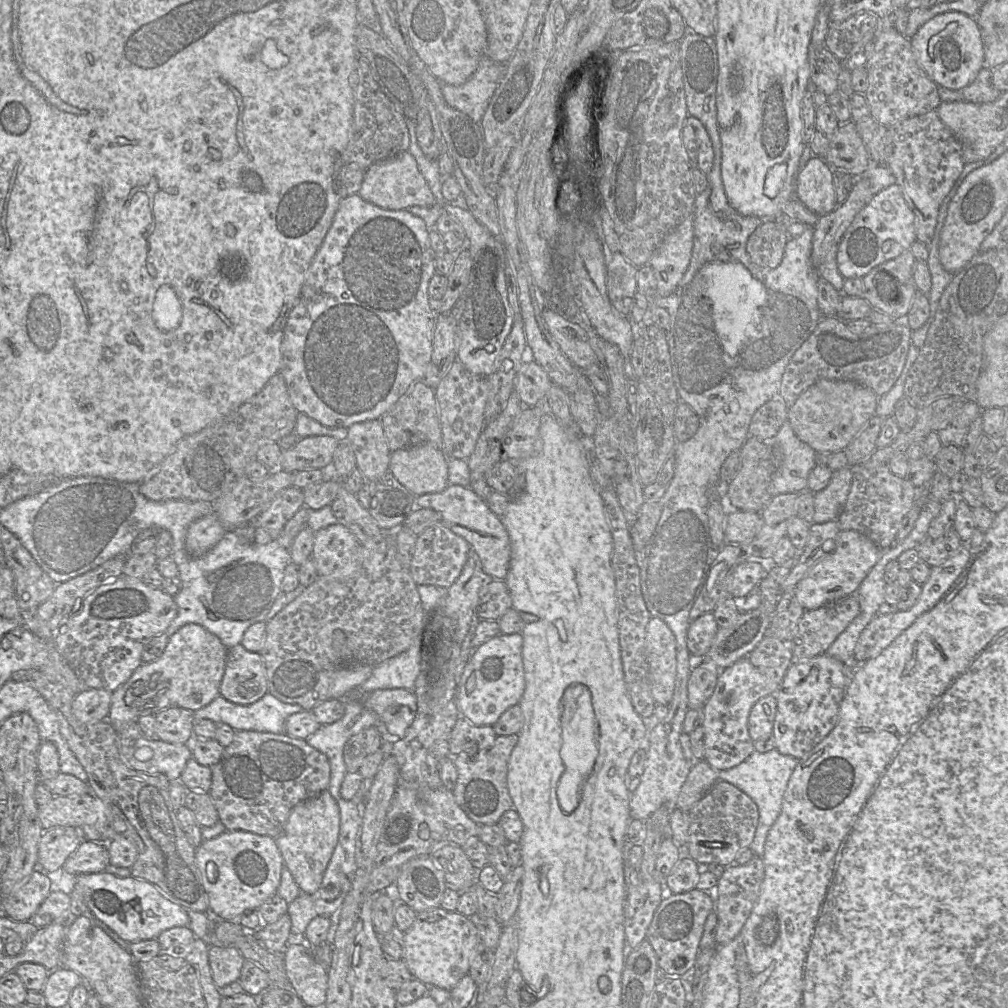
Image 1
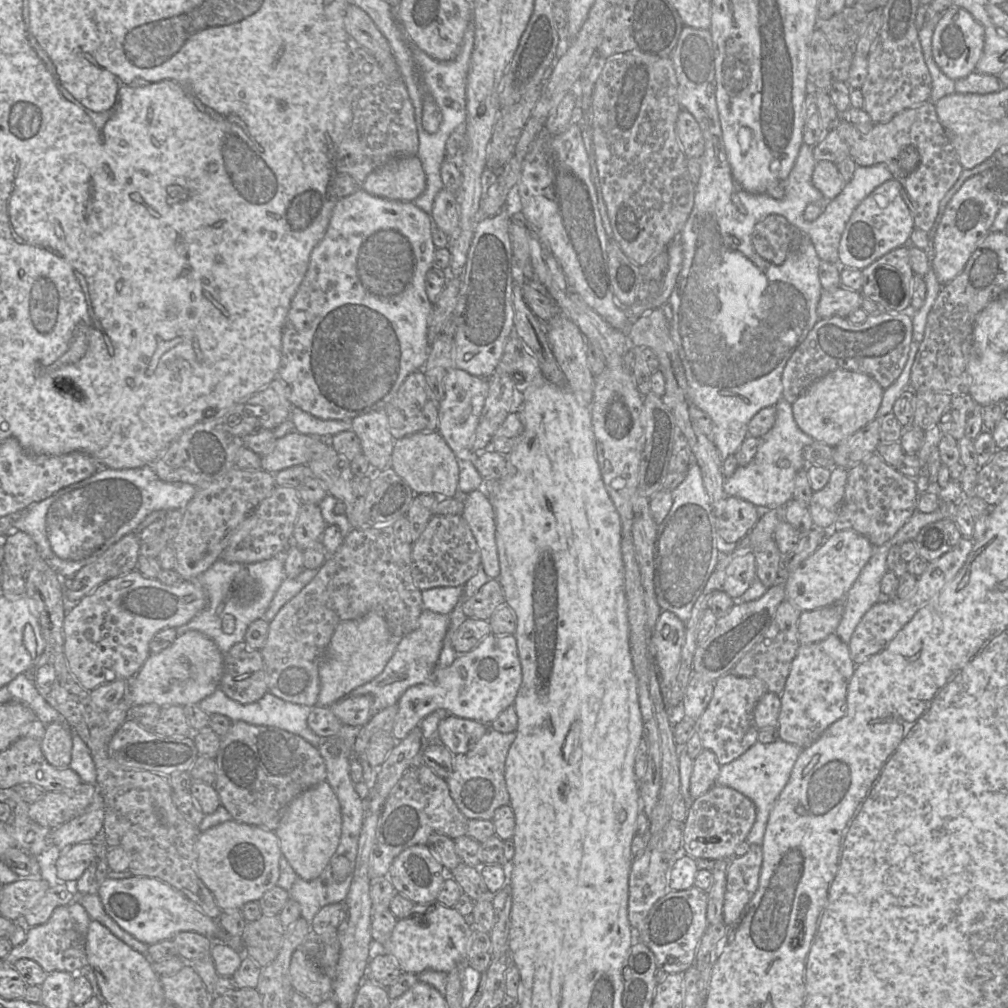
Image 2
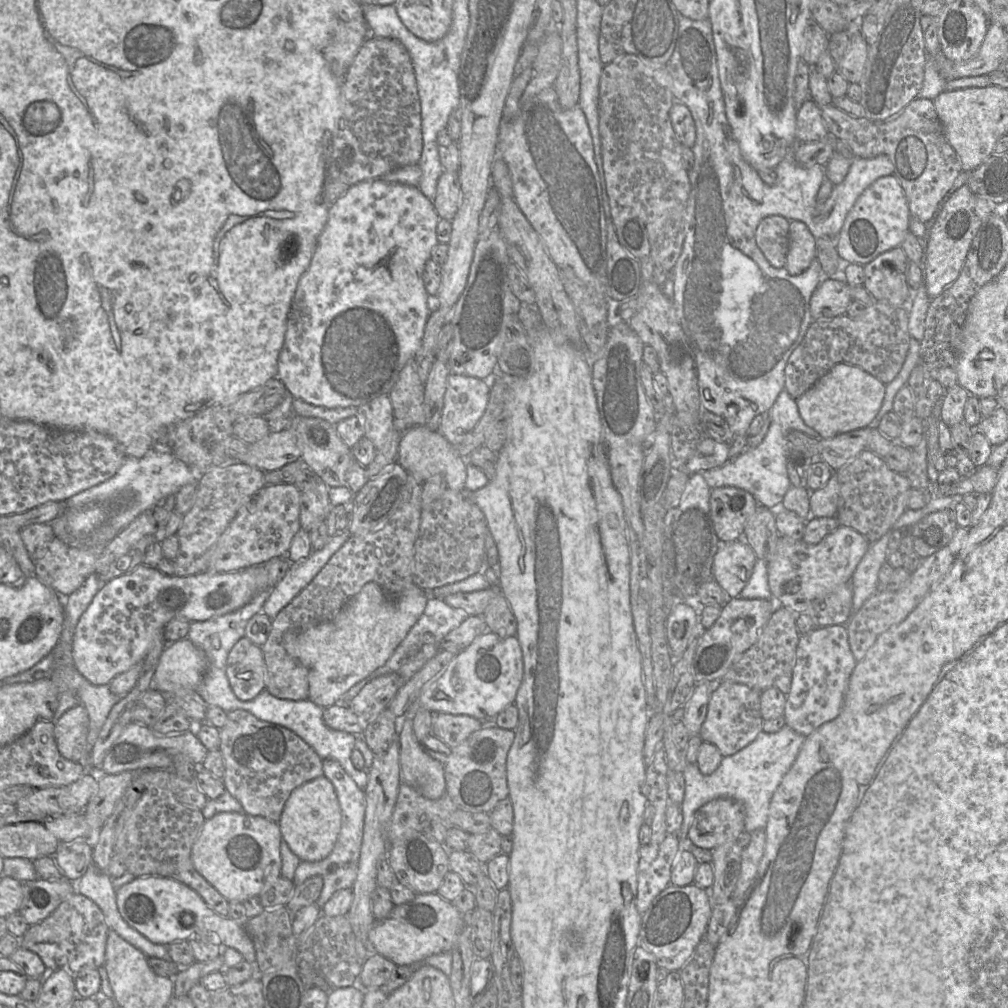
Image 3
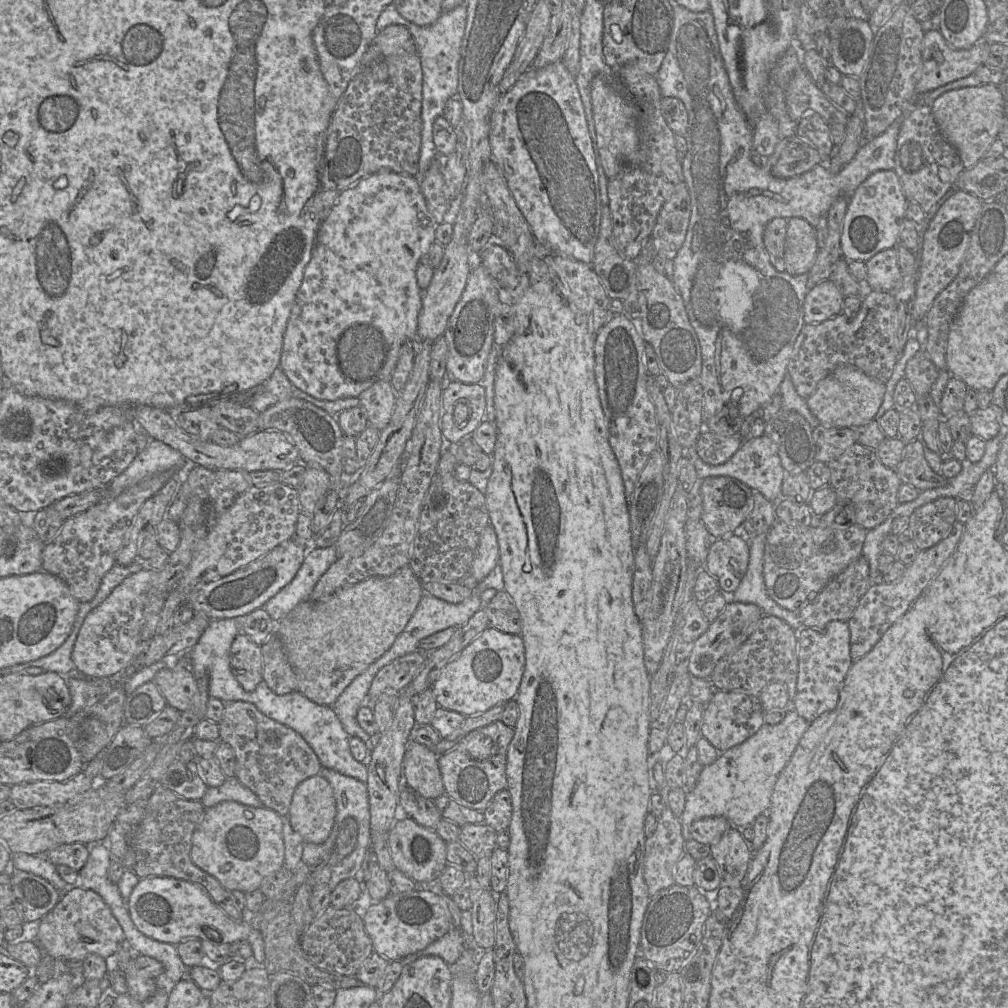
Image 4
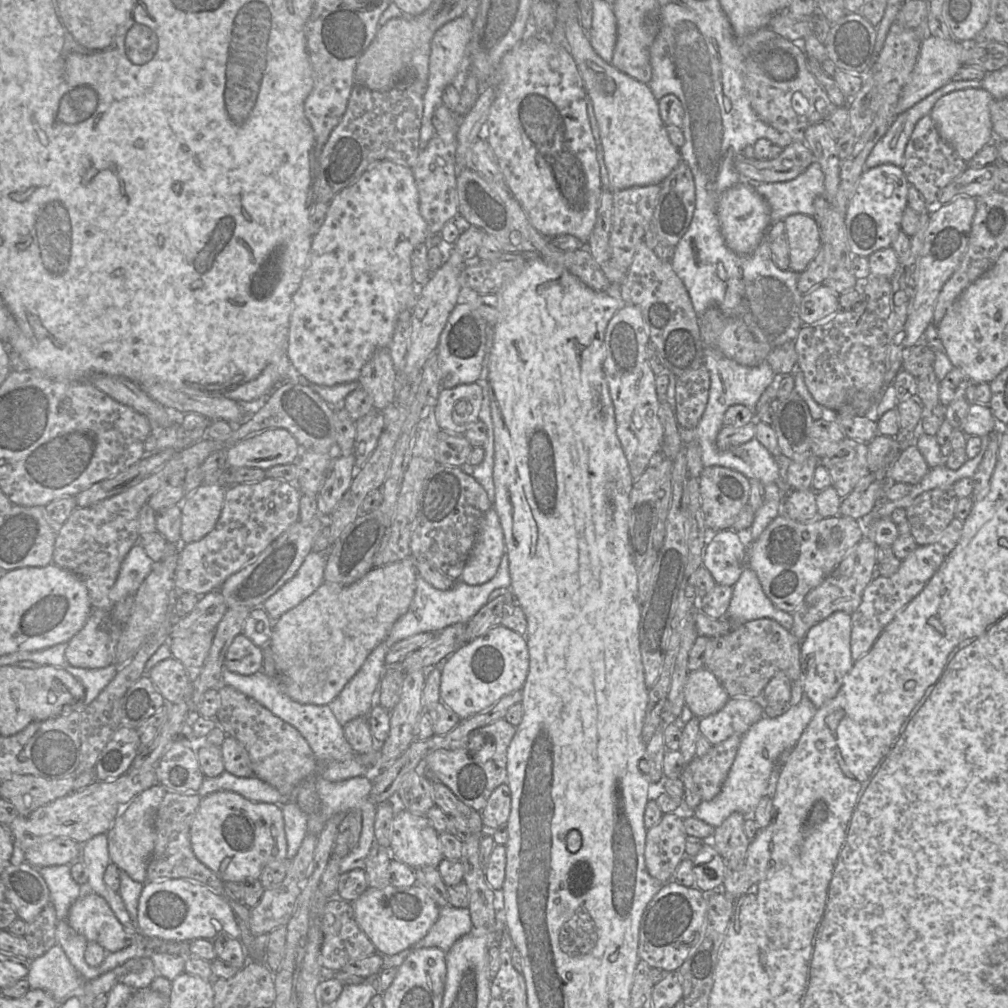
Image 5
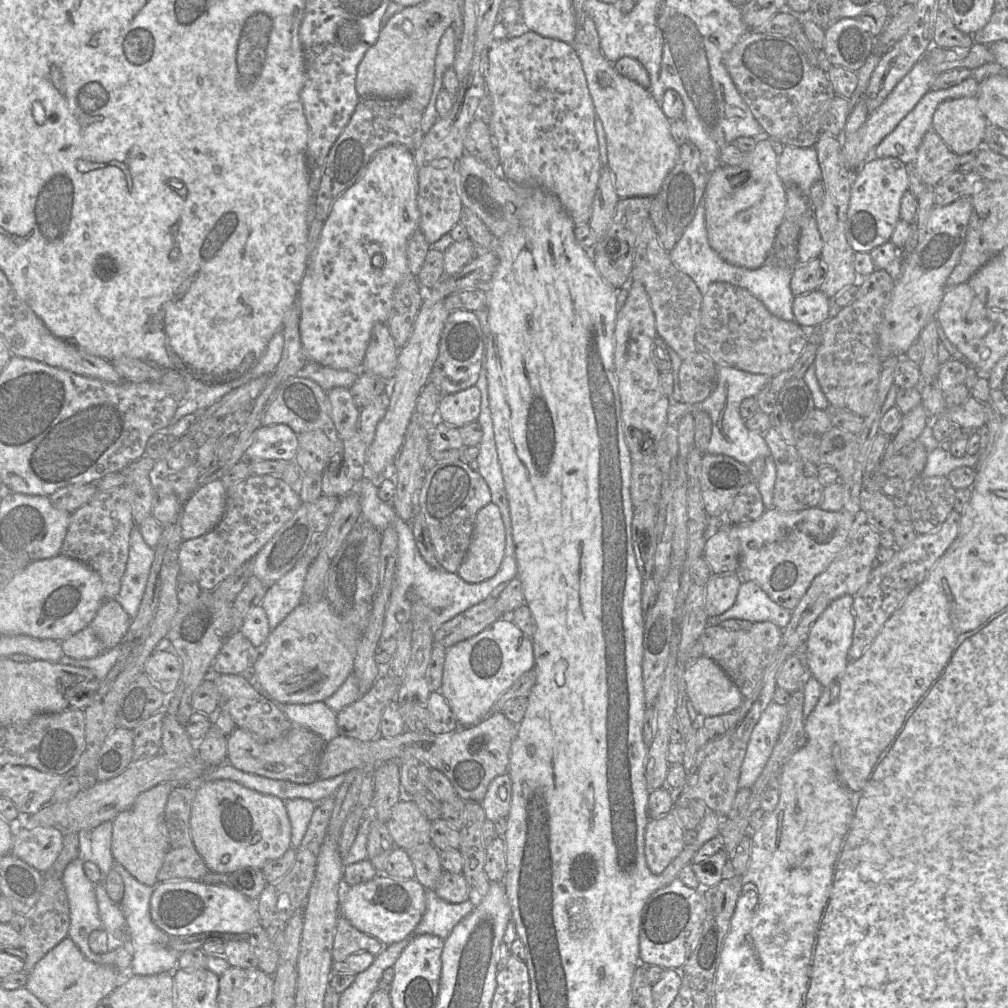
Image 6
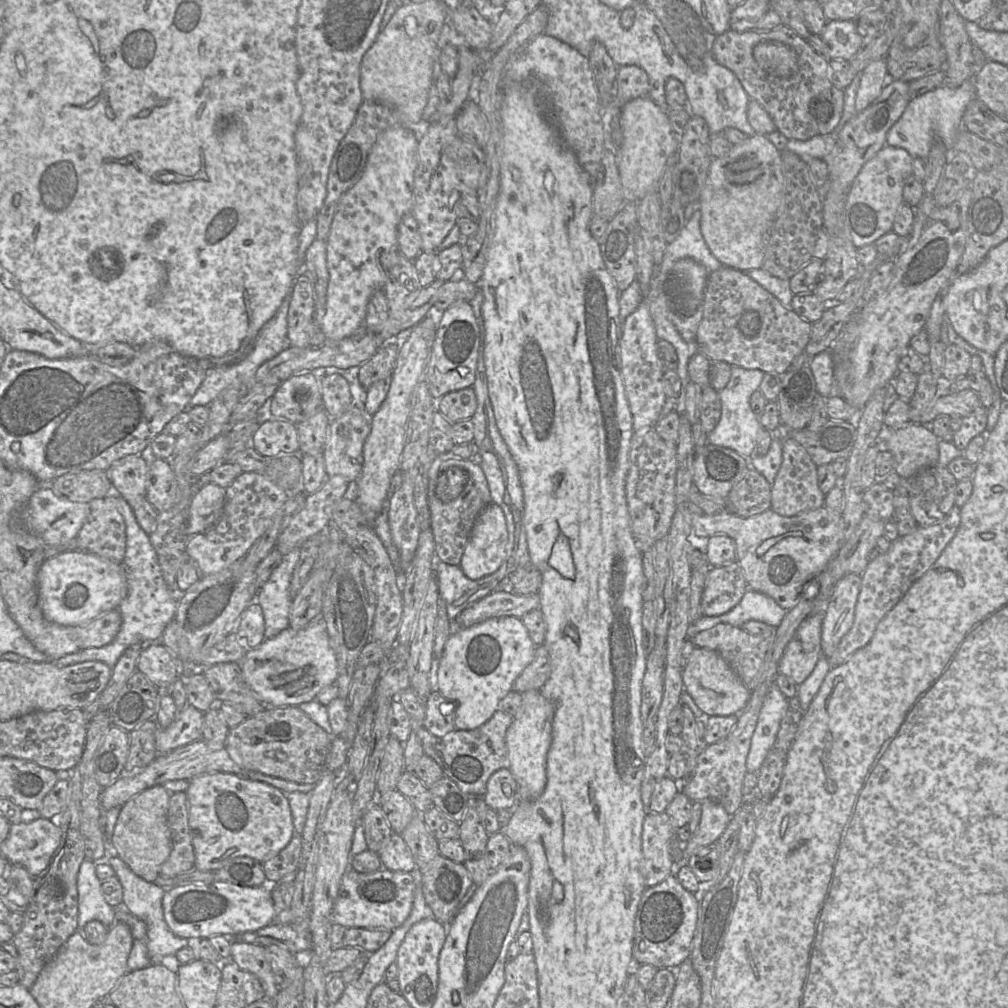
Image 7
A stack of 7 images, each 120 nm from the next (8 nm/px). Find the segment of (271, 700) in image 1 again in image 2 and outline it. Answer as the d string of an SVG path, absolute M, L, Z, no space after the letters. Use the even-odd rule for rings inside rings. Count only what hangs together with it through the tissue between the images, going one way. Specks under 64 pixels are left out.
M219 687L213 694L201 700L198 705L209 715L221 714L228 717L231 721L243 721L252 725L275 727L298 735L316 748L324 743L328 738L316 735L309 728L307 718L312 710L312 707L285 701L273 695L269 691L256 702L250 704L240 704L226 696Z

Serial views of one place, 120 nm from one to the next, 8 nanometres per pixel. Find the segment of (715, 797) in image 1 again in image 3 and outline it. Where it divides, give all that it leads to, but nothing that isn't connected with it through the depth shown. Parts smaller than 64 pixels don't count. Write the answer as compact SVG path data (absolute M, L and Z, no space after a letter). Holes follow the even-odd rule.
M717 798L700 807L688 831L695 846L713 850L736 841L745 830L745 811L741 803L730 798Z

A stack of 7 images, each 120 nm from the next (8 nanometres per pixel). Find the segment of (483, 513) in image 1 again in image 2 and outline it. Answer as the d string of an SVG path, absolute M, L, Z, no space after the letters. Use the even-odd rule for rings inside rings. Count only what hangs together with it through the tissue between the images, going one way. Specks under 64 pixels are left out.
M481 490L463 496L461 516L469 525L481 554L481 566L491 579L498 579L500 564L496 543L496 521L493 507Z

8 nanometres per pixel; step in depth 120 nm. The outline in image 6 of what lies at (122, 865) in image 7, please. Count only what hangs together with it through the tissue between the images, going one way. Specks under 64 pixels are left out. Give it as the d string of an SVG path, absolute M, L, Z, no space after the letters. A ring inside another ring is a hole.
M115 861L113 868L122 877L124 883L124 895L122 901L119 903L120 909L126 918L126 925L128 927L128 937L130 940L130 949L132 952L132 964L130 968L130 973L135 975L154 975L161 972L171 972L173 975L174 971L178 968L178 957L180 955L176 950L168 947L169 937L179 937L179 936L169 936L163 932L151 919L150 913L150 899L154 891L154 886L148 886L137 881L122 865Z

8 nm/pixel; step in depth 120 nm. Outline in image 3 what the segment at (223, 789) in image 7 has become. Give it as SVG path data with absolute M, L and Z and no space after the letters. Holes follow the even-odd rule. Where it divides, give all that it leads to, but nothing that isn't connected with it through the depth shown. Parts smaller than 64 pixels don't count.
M220 812L205 820L192 847L191 859L199 874L224 898L229 902L243 902L253 896L259 896L266 886L270 886L281 876L281 840L281 832L277 822L260 816L251 816L244 812Z

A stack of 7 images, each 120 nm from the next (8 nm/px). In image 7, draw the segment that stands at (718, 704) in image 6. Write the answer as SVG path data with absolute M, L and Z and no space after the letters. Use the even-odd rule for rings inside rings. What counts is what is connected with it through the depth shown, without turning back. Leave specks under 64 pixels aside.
M695 647L682 670L684 689L708 716L739 715L750 699L750 690L715 651Z

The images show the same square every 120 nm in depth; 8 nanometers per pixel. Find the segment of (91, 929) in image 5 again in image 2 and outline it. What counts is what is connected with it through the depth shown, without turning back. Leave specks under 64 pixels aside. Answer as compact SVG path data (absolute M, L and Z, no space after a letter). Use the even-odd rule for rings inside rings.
M77 900L58 906L45 923L28 927L25 940L14 946L2 961L13 966L17 960L28 958L36 961L46 973L63 971L75 975L88 965L86 943L91 920Z

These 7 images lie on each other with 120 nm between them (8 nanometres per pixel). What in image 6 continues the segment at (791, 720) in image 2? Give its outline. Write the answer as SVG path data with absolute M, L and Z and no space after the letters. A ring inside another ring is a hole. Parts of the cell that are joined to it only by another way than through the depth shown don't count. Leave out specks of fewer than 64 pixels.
M844 595L832 601L811 626L805 642L808 672L825 688L846 669L854 632L854 596Z

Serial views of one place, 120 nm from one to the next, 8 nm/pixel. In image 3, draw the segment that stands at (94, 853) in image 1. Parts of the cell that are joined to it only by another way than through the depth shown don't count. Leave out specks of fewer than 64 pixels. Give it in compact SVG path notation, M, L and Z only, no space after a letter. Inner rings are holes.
M75 840L60 847L53 855L63 877L74 881L81 878L92 864L90 840Z

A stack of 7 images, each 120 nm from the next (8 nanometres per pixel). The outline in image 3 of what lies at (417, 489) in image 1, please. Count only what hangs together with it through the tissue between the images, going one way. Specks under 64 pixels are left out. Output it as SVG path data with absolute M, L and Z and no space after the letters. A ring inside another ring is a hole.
M416 426L407 430L400 441L396 462L400 464L408 474L423 483L436 474L441 474L447 484L447 488L454 491L465 489L467 478L467 458L462 458L455 446L438 430L431 430L425 426Z

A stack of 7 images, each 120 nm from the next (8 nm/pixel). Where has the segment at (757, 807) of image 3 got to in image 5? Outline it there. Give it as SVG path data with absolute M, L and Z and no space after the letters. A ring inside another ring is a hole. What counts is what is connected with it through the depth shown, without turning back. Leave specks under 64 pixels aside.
M807 696L781 716L763 716L741 737L735 760L719 794L710 801L702 801L691 813L694 817L716 828L734 812L752 816L752 812L765 796L773 796L780 768L778 759L784 751L792 751L803 731L812 720L817 708Z

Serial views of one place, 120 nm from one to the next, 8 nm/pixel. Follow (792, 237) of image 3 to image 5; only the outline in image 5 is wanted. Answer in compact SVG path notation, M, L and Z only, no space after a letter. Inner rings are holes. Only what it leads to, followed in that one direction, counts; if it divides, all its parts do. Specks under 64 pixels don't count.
M791 214L784 220L789 247L789 269L802 273L821 248L820 228L812 216Z

